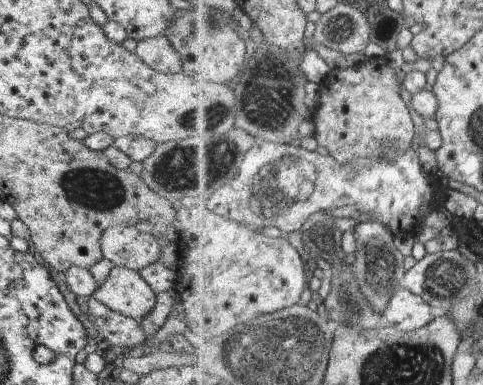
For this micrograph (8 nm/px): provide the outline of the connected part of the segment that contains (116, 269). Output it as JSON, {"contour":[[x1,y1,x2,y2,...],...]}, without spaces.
{"contour":[[114,266,91,296,103,303,108,309,132,318,138,323,150,313,155,302,155,293,145,284,145,281,139,276,139,272,122,266]]}

